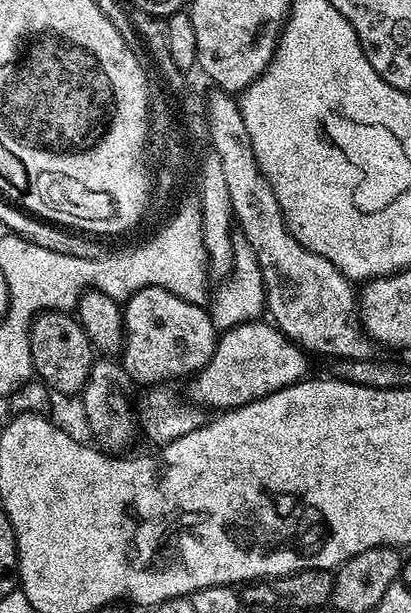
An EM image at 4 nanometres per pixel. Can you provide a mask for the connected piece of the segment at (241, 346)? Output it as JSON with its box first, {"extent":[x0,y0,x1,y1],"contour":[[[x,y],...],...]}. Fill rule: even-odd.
{"extent":[186,320,308,410],"contour":[[[249,320],[228,328],[215,341],[213,358],[188,381],[186,395],[204,409],[230,410],[298,384],[308,375],[308,353],[274,323]],[[204,404],[204,405],[203,405]],[[207,407],[207,408],[206,408]]]}

